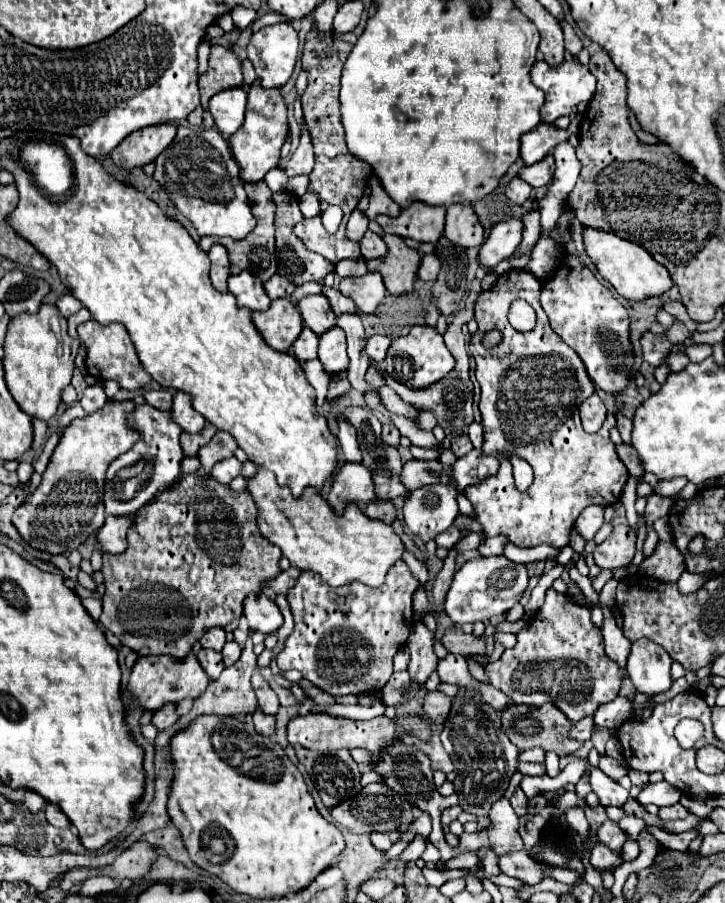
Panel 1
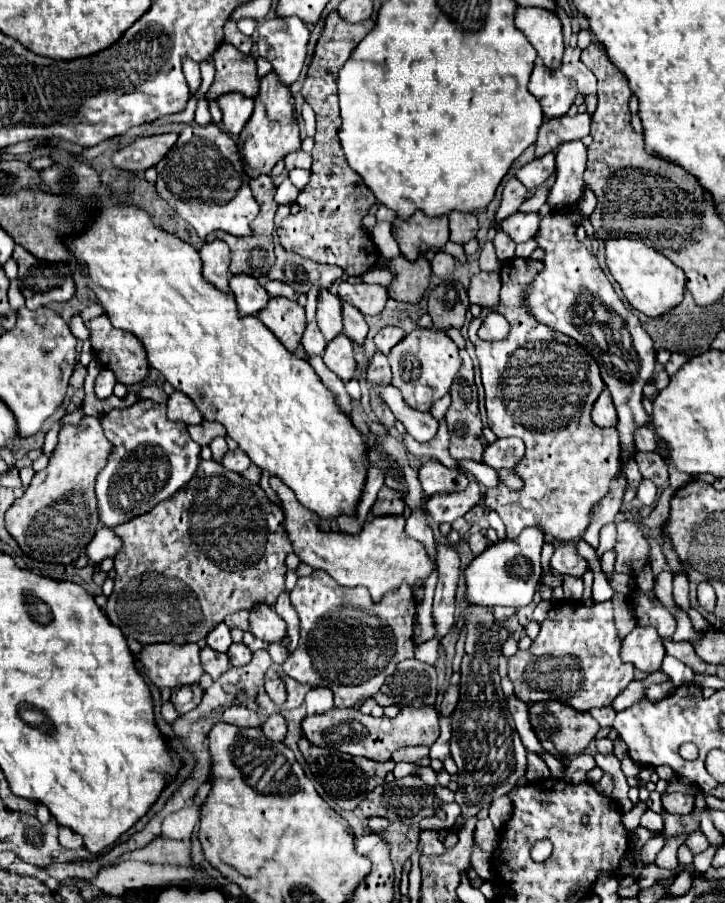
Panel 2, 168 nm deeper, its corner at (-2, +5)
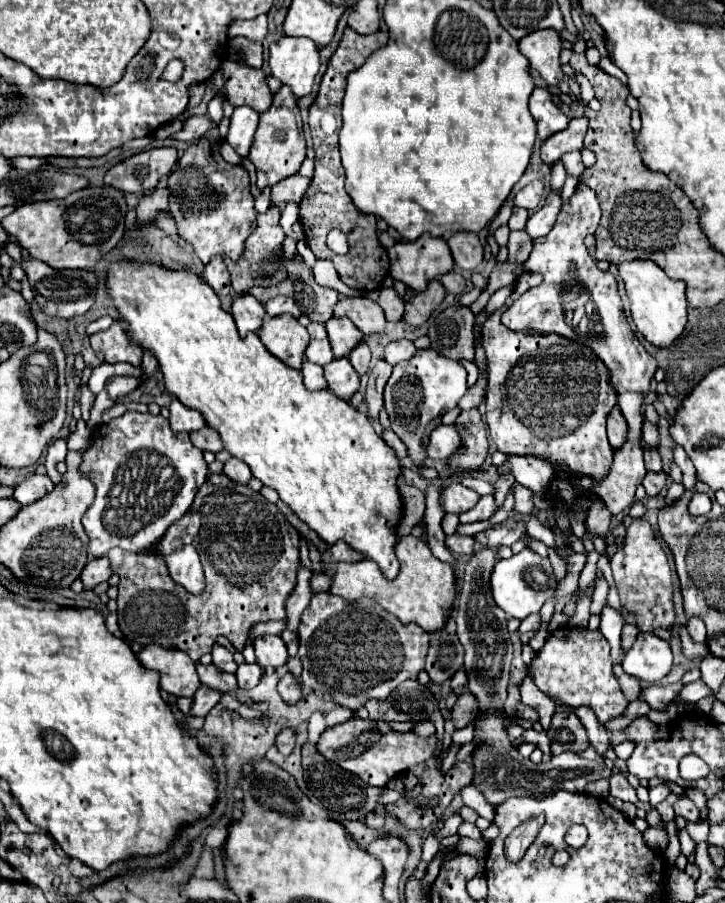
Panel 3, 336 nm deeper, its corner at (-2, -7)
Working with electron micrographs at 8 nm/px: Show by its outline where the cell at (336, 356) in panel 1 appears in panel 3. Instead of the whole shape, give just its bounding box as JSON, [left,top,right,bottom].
[324,358,360,398]

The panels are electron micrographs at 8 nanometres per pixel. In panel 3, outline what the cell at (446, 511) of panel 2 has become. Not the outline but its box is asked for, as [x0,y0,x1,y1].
[460,496,496,524]

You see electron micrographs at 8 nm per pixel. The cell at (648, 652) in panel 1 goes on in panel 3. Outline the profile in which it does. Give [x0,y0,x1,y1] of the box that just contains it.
[622,632,670,682]

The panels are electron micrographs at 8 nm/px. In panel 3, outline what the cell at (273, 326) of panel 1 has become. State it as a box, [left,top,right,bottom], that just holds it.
[258,316,308,370]

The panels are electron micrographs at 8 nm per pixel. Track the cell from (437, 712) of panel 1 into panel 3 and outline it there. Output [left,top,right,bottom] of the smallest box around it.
[452,692,478,728]

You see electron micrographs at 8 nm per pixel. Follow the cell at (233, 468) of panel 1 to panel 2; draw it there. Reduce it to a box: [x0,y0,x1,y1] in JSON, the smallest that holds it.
[222,450,252,474]

